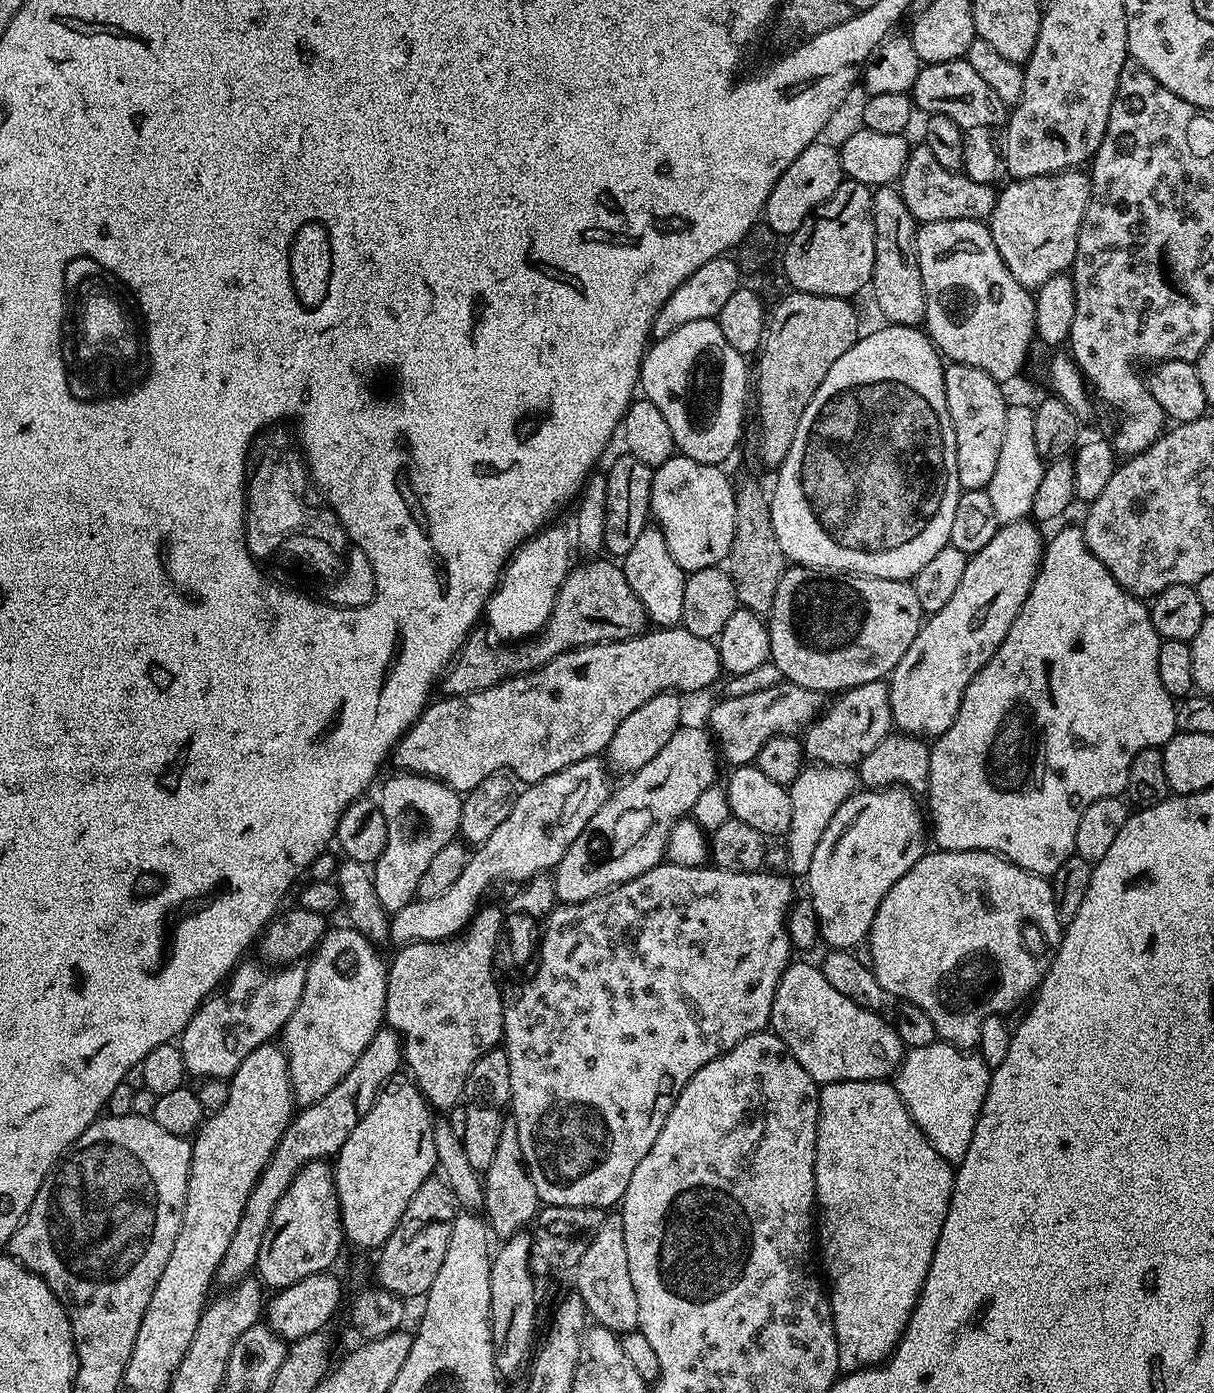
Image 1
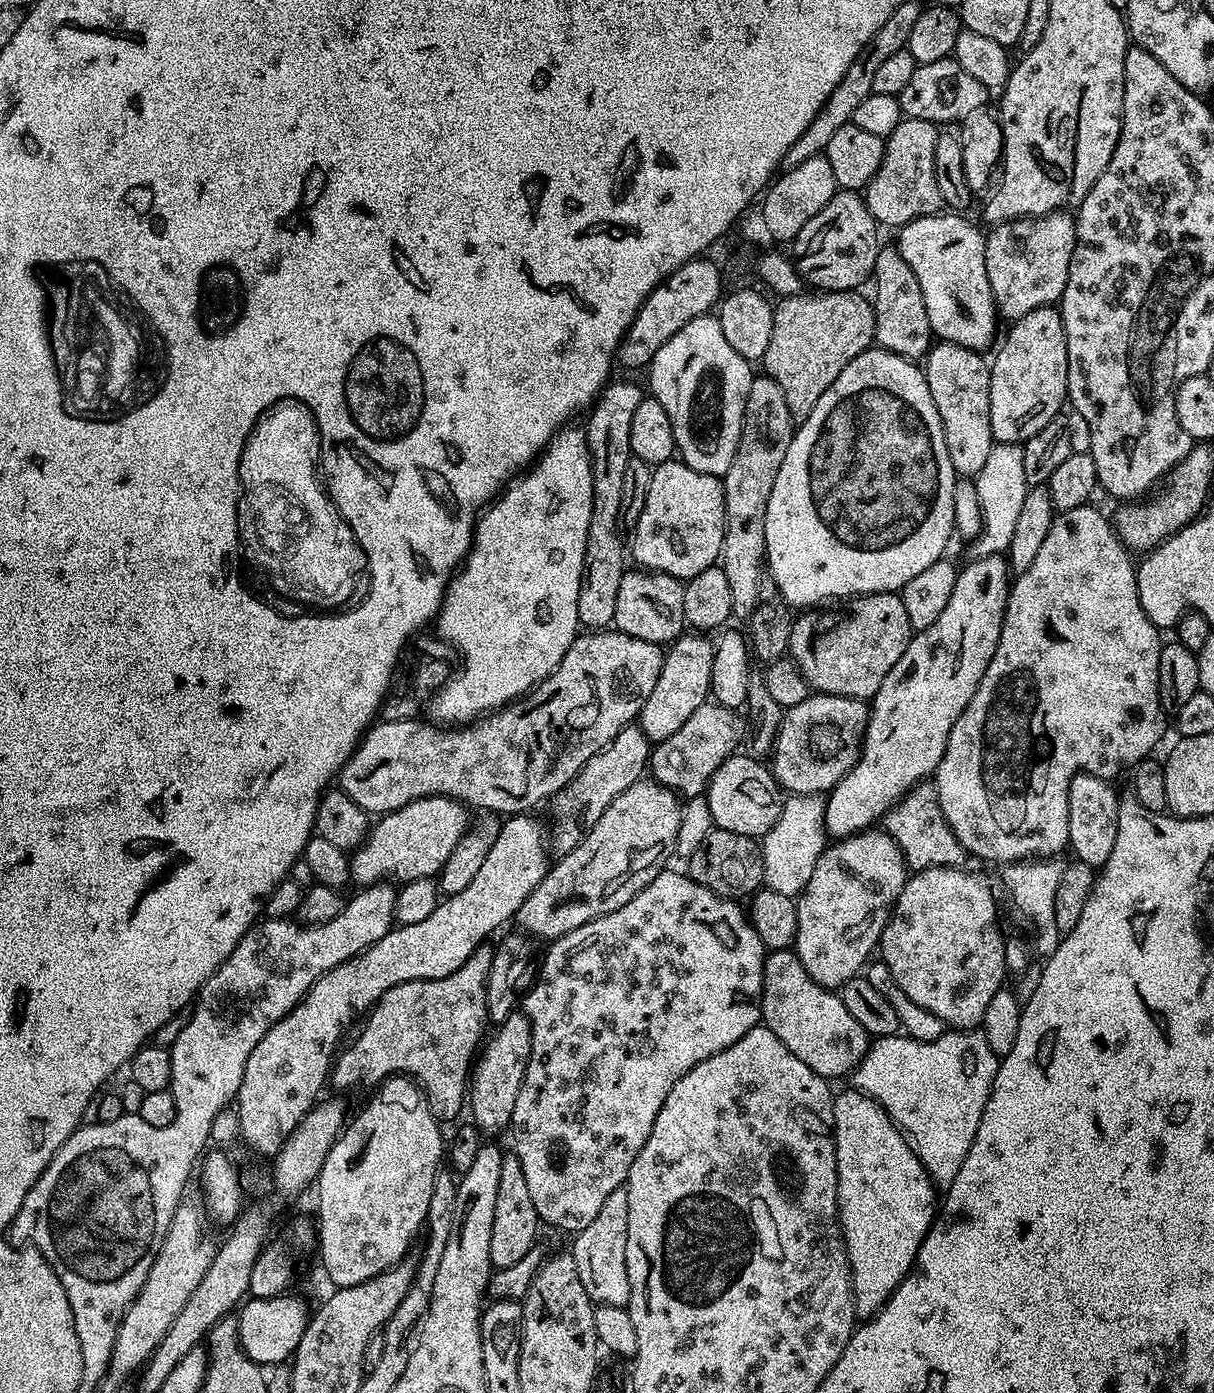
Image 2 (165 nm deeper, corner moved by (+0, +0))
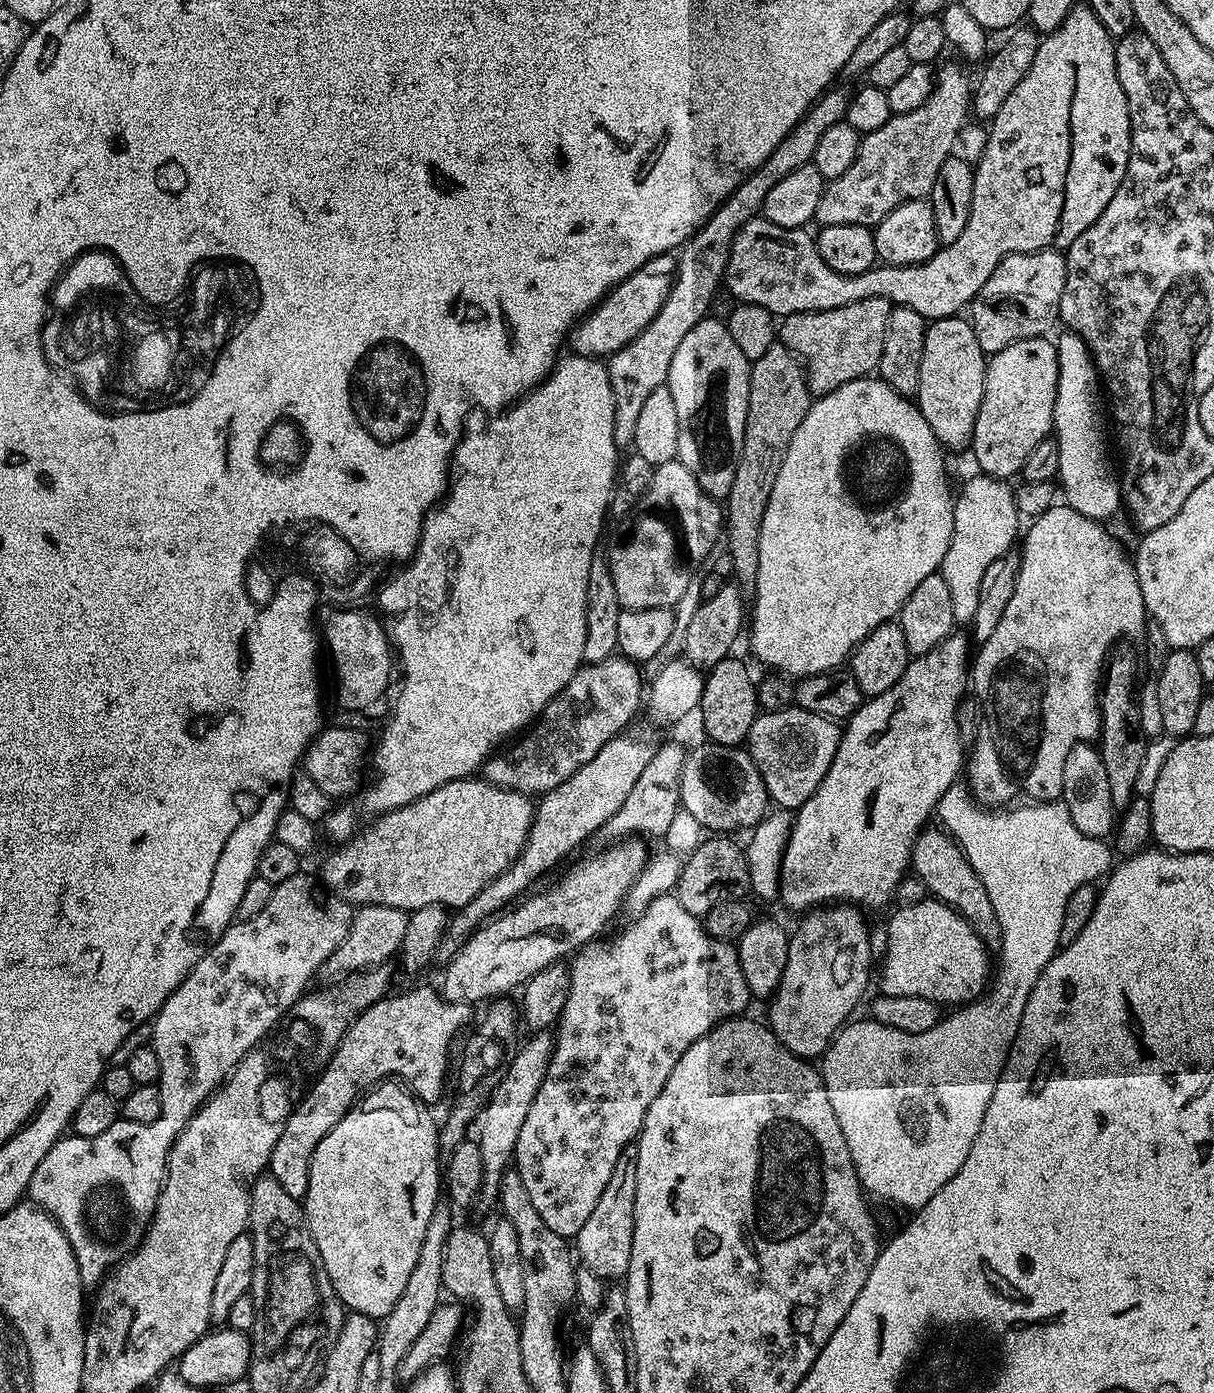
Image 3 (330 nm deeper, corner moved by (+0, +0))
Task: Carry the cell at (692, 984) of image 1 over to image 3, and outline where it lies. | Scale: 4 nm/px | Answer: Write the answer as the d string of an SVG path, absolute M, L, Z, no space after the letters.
M667 894L654 898L652 902L639 914L631 917L632 921L617 934L613 940L604 938L585 944L579 952L571 957L568 973L570 974L570 988L564 1002L564 1009L554 1028L554 1043L552 1057L548 1063L546 1076L542 1078L542 1086L538 1086L538 1094L530 1106L530 1114L526 1114L526 1122L518 1133L514 1170L522 1174L522 1183L526 1185L526 1194L530 1194L530 1202L534 1202L534 1210L554 1230L554 1234L565 1238L574 1238L586 1218L590 1218L598 1198L602 1198L602 1190L606 1190L606 1182L610 1182L610 1174L614 1174L614 1166L618 1158L639 1137L646 1110L650 1110L650 1102L662 1094L662 1086L666 1086L666 1078L670 1078L670 1070L678 1066L678 1058L690 1050L690 1046L702 1038L711 1028L715 1028L724 1020L730 1020L741 1015L740 1012L750 1001L750 993L746 986L746 978L742 974L739 951L729 941L719 940L704 929L701 917L690 914L678 902L675 894Z

